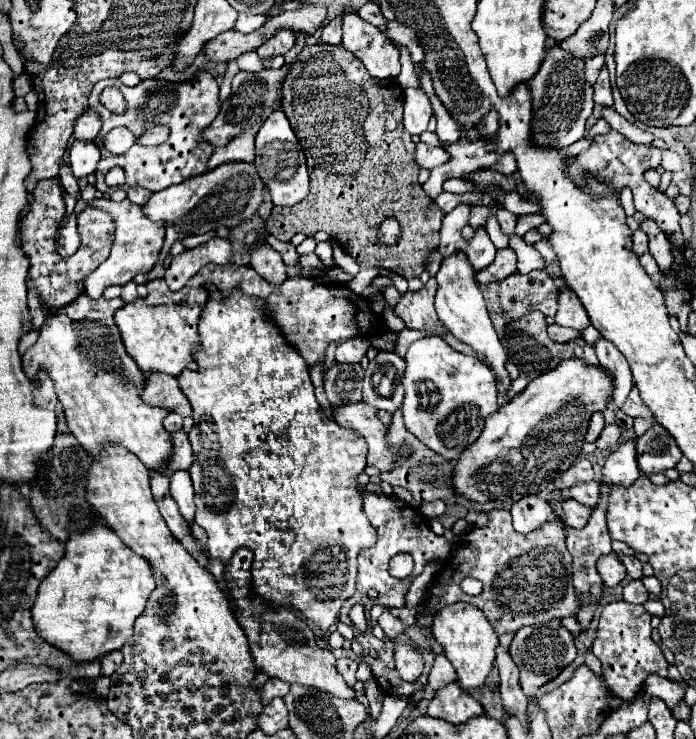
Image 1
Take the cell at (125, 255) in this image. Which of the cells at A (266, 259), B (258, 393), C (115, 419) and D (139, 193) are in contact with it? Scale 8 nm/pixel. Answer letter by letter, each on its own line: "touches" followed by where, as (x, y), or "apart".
A: apart
B: apart
C: touches (92, 297)
D: touches (133, 202)

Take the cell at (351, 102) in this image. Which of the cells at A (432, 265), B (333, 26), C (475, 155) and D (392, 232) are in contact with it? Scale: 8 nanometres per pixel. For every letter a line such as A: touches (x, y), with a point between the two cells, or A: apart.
A: touches (426, 259)
B: touches (330, 43)
C: touches (426, 193)
D: touches (399, 232)

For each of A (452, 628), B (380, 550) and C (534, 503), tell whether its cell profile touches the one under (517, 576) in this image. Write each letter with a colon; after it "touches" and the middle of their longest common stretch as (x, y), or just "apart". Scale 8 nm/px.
A: touches (473, 605)
B: touches (453, 552)
C: touches (530, 531)

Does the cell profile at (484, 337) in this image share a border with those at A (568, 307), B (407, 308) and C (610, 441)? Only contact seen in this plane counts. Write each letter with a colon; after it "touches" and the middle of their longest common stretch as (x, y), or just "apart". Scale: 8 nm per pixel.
A: apart
B: touches (435, 306)
C: apart

